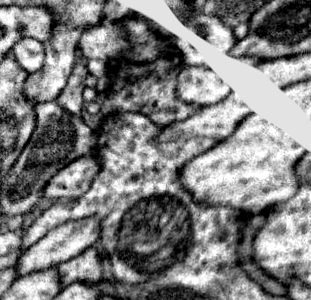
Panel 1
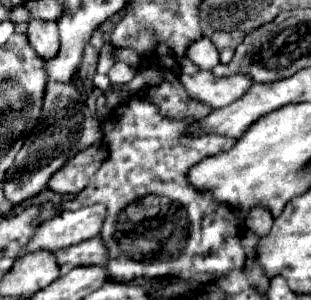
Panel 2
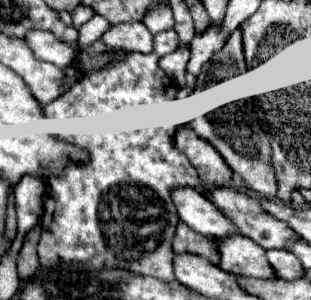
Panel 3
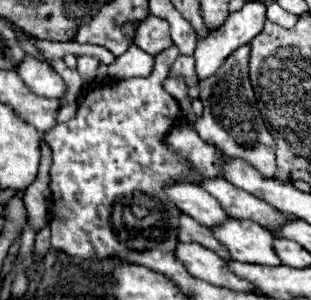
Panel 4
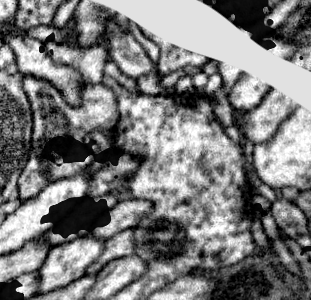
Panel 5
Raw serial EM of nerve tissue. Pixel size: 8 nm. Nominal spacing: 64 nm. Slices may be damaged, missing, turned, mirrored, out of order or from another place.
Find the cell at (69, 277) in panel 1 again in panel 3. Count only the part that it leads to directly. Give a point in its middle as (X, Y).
(185, 240)

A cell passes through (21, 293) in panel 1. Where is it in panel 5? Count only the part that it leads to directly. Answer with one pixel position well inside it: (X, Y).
(64, 265)

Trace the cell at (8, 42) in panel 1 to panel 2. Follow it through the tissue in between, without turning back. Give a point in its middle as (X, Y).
(43, 7)

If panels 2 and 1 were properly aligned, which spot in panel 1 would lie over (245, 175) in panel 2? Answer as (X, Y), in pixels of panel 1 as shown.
(251, 165)

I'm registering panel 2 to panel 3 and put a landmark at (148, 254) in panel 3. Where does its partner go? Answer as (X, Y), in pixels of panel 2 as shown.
(136, 259)

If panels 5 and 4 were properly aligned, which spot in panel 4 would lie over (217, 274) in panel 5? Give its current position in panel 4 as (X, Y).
(89, 260)

